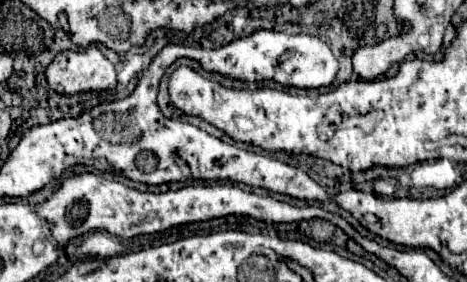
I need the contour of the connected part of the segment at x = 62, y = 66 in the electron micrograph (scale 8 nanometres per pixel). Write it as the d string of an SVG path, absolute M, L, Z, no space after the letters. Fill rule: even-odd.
M96 47L60 53L46 69L46 79L60 95L114 89L118 83L114 65Z

